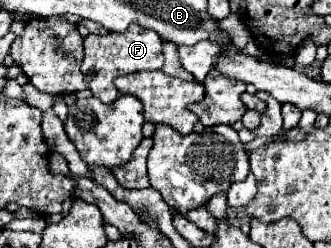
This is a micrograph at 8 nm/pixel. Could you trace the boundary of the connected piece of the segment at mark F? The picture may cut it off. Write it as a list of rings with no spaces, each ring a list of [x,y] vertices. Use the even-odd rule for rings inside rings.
[[[131,25],[125,33],[109,33],[109,35],[89,35],[85,37],[85,59],[81,63],[81,71],[93,95],[101,103],[113,103],[119,95],[113,85],[113,79],[127,73],[137,71],[155,71],[163,67],[161,39],[155,31],[143,29],[139,25]]]

